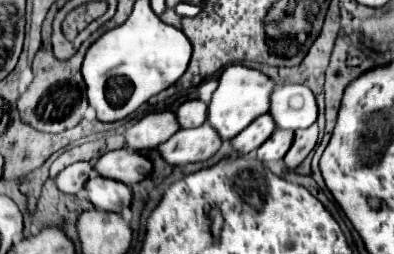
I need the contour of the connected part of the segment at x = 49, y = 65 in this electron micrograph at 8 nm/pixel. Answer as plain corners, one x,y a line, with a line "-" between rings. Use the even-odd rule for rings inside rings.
42,40
42,50
38,56
34,56
34,62
32,62
34,80
28,86
28,90
20,96
18,110
22,120
36,130
64,132
68,128
74,128
82,120
84,110
88,106
86,86
80,74
84,52
80,50
78,52
80,56
72,56
70,60
58,60
56,56
46,54
48,50
50,50
50,40

